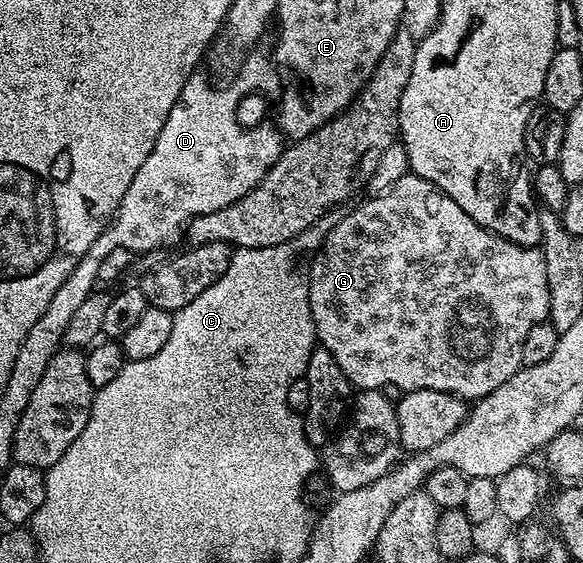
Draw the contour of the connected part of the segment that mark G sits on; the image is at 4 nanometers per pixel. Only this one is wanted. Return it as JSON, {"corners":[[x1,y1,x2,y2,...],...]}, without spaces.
{"corners":[[406,175,398,179,385,193,378,193,367,198,357,209,352,209,332,230,324,241,324,246,311,258,311,268,308,271,308,287,310,311,313,313,312,327,317,342,330,355,334,355,334,363,342,367,346,379,352,382,357,390,383,390,386,385,393,385,399,391,409,389,429,389,453,393,454,396,472,403,486,396,494,387,502,387,510,375,514,375,522,367,522,342,525,341,530,327,548,320,550,307,550,287,546,281,546,263,543,252,531,245,519,245,507,241,505,237,484,229,450,195,415,175]]}

